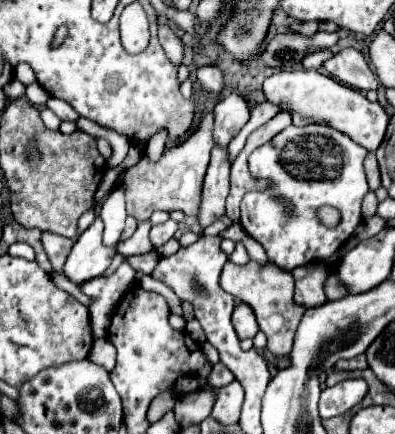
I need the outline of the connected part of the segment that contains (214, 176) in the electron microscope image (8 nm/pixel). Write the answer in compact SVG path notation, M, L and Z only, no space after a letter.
M212 148L210 166L204 178L204 190L202 190L202 204L200 204L200 226L208 226L214 220L218 220L224 214L224 200L230 190L228 174L230 174L230 156L228 148Z

